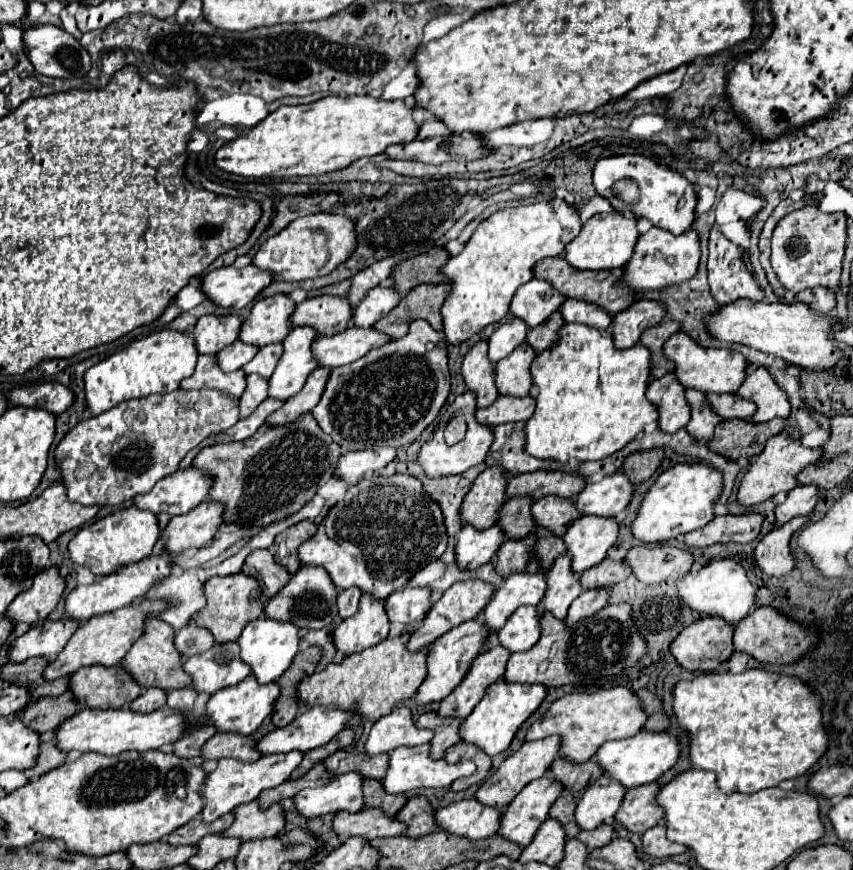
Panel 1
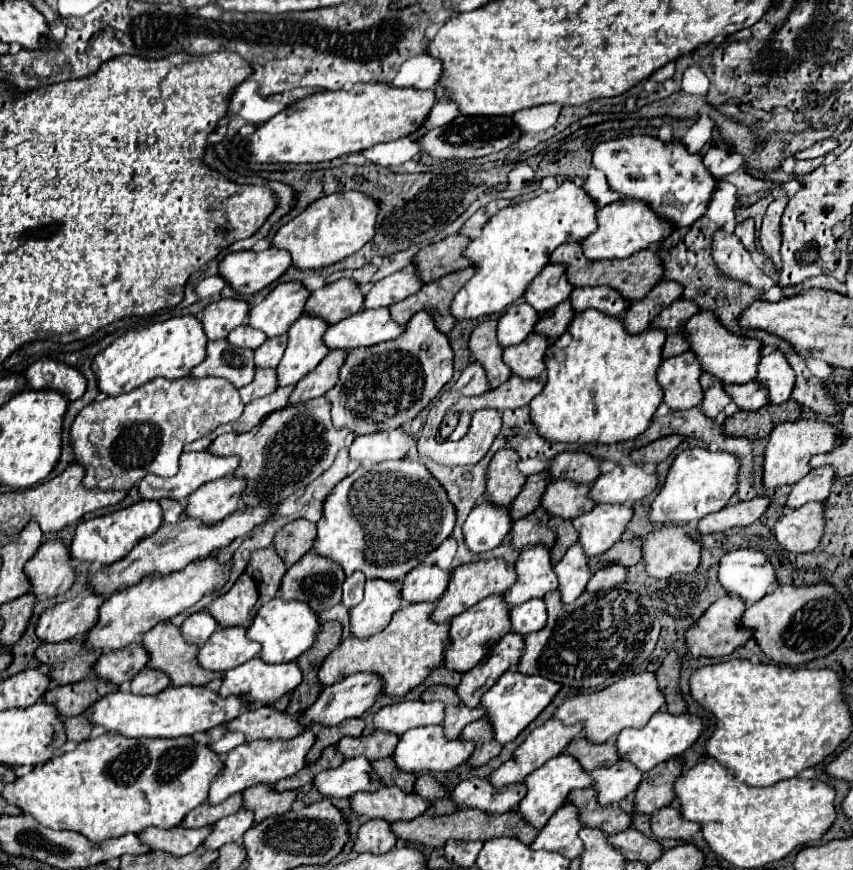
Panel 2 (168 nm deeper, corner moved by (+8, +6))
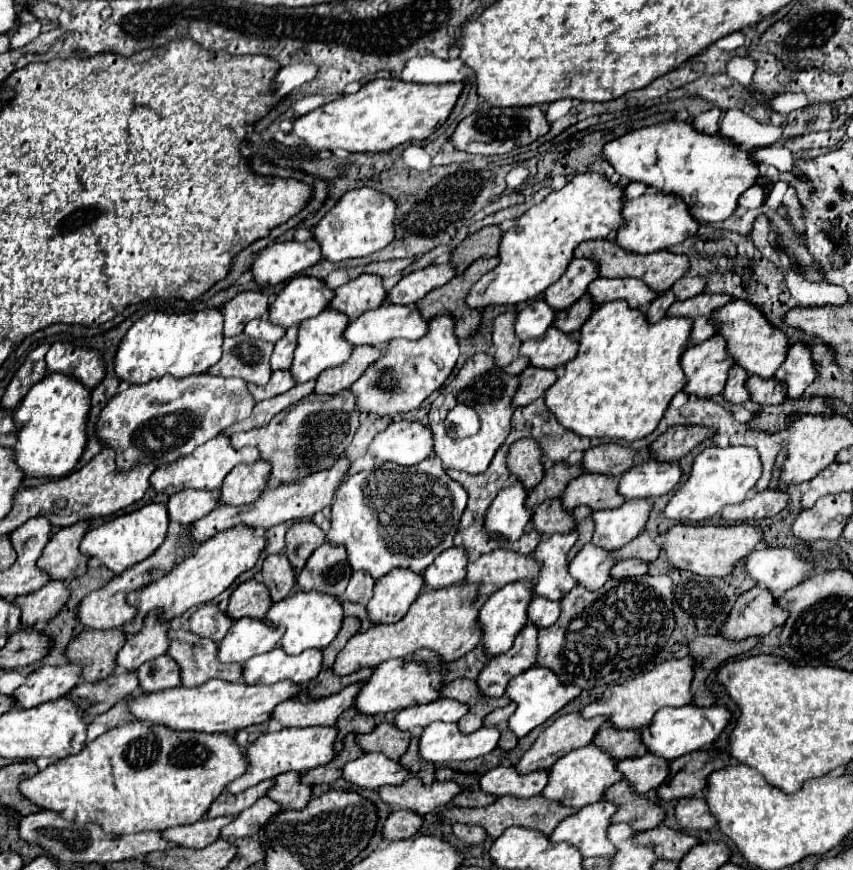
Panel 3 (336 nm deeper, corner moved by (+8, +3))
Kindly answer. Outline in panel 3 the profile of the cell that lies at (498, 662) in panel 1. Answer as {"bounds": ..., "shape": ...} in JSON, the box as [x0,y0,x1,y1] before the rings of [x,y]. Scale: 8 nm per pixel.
{"bounds":[478,624,538,696],"shape":[[[526,624],[518,634],[514,646],[506,654],[494,656],[488,666],[478,676],[478,688],[486,696],[504,696],[508,682],[536,666],[538,654],[538,628],[534,624]]]}

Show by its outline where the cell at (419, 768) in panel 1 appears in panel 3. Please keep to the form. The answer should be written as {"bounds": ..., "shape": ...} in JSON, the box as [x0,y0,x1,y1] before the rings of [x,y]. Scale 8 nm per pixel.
{"bounds":[420,722,500,764],"shape":[[[434,722],[428,724],[420,736],[420,756],[434,764],[470,760],[496,750],[498,740],[500,732],[490,726],[482,726],[474,734],[462,734],[456,724]]]}

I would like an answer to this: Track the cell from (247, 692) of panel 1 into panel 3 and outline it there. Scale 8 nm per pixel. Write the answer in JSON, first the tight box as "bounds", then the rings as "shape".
{"bounds":[244,648,322,684],"shape":[[[274,648],[266,654],[258,654],[244,664],[244,682],[246,684],[274,684],[278,680],[294,680],[306,684],[316,678],[322,670],[322,650],[310,648],[298,656],[286,656],[282,648]]]}

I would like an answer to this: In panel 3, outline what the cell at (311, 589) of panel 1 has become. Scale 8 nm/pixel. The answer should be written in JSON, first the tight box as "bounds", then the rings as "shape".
{"bounds":[298,542,352,596],"shape":[[[324,542],[308,560],[306,568],[298,574],[298,588],[304,592],[318,590],[332,596],[342,596],[352,576],[350,562],[346,560],[346,548]]]}

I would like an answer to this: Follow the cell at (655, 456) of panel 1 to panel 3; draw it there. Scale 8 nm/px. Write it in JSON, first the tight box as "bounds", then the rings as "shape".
{"bounds":[650,426,716,462],"shape":[[[672,426],[656,442],[650,444],[650,452],[660,462],[678,462],[692,448],[712,438],[716,432],[706,426]]]}

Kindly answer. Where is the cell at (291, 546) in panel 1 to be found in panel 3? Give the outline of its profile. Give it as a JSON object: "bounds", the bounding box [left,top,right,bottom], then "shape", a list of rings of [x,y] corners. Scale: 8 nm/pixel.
{"bounds":[286,522,326,572],"shape":[[[296,522],[286,534],[286,556],[294,570],[300,572],[310,554],[324,542],[326,536],[314,522]]]}

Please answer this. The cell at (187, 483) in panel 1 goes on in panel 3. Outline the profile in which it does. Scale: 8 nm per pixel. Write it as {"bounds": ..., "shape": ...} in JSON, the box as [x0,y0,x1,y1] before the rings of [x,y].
{"bounds":[150,434,260,494],"shape":[[[218,434],[216,438],[208,440],[206,444],[198,446],[192,454],[186,454],[182,456],[180,460],[176,460],[174,464],[164,464],[164,466],[158,466],[154,470],[154,474],[150,476],[150,484],[156,492],[164,492],[170,488],[170,494],[174,492],[182,492],[186,488],[194,488],[194,490],[216,490],[222,486],[222,480],[226,478],[226,474],[238,466],[238,464],[252,464],[260,458],[260,452],[258,448],[232,448],[230,446],[230,438],[224,436],[224,434]]]}

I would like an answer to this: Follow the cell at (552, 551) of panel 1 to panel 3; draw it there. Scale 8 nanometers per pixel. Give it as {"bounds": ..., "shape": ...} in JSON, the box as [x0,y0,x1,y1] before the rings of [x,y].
{"bounds":[570,506,594,558],"shape":[[[586,506],[576,508],[574,510],[574,518],[576,518],[576,530],[580,532],[580,536],[578,536],[578,542],[574,544],[574,548],[570,550],[570,558],[574,558],[580,552],[580,548],[592,540],[592,534],[594,534],[592,510],[590,508],[586,508]]]}

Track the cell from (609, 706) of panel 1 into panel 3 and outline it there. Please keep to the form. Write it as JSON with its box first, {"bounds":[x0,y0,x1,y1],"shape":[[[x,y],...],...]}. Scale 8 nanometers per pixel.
{"bounds":[582,656,696,728],"shape":[[[684,656],[680,660],[666,660],[658,664],[654,670],[632,678],[624,684],[608,688],[596,702],[588,704],[582,708],[584,718],[594,718],[594,716],[608,716],[608,722],[616,728],[644,728],[650,724],[652,716],[664,708],[664,706],[686,706],[692,704],[692,678],[694,678],[694,666],[696,660],[692,656]]]}

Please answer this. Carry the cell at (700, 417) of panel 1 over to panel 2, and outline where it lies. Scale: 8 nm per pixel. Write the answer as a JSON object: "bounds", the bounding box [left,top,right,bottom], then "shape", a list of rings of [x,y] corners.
{"bounds":[698,373,730,419],"shape":[[[702,373],[700,385],[704,391],[704,401],[698,405],[698,409],[702,409],[702,413],[706,413],[706,417],[716,419],[724,411],[724,407],[730,403],[730,397],[726,397],[726,391],[724,391],[724,383],[714,379],[708,373]]]}

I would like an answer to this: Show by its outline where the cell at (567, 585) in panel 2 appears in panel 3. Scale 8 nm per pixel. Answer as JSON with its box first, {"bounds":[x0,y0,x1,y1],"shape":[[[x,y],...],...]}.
{"bounds":[570,542,616,590],"shape":[[[588,542],[572,560],[570,574],[578,580],[580,586],[588,590],[598,590],[610,578],[610,570],[616,564],[616,558],[610,558],[610,552]]]}

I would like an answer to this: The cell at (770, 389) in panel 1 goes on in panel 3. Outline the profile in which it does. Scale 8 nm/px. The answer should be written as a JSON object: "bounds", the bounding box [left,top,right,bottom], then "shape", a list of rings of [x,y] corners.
{"bounds":[774,342,818,398],"shape":[[[796,342],[788,350],[786,362],[774,374],[788,386],[788,398],[800,398],[804,390],[816,380],[818,372],[812,360],[812,348],[806,342]]]}

